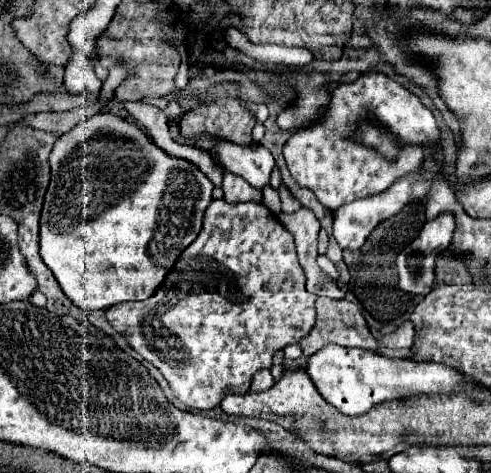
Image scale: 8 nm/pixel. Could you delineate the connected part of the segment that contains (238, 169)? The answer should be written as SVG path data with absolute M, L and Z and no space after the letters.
M199 136L199 138L195 138L195 142L205 152L211 152L215 148L217 158L223 162L223 166L229 172L243 176L253 188L263 190L269 184L271 172L275 168L275 160L265 146L243 148L243 146L235 146L231 142L221 142L221 140L215 140L209 136Z

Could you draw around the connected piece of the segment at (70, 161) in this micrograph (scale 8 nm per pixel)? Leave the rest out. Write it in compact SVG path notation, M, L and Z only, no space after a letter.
M109 112L97 114L63 134L53 146L49 164L51 182L41 212L39 254L65 296L83 310L107 310L121 302L153 296L179 254L197 238L203 212L213 200L211 180L191 162L165 154L137 124Z

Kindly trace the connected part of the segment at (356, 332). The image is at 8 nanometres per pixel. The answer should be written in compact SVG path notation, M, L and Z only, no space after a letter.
M317 298L317 326L301 340L303 354L313 356L327 344L341 344L341 346L359 346L359 348L377 351L377 342L371 336L367 322L363 320L361 307L345 298L331 300L330 298Z

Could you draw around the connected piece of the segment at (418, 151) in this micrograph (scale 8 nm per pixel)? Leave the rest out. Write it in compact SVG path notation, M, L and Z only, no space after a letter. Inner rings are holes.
M365 72L355 82L335 88L325 118L309 128L295 132L283 148L283 156L287 160L291 176L301 186L309 188L323 206L327 206L329 210L337 210L341 204L387 190L397 178L419 168L425 148L437 144L437 140L439 128L435 116L421 104L415 94L411 94L385 74ZM367 114L375 116L383 124L389 124L389 130L397 134L401 144L401 154L397 162L391 164L373 148L361 146L349 138L349 134L353 134L357 128L357 118Z

